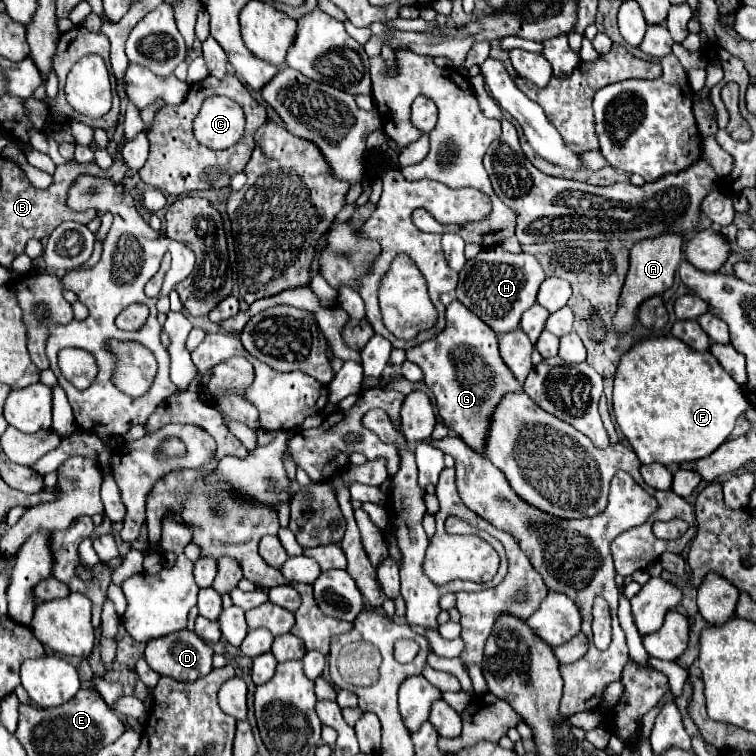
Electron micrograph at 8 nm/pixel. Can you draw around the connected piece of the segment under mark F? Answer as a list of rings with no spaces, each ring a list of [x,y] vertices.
[[[652,336],[646,340],[636,342],[620,360],[618,364],[618,372],[614,378],[614,416],[616,422],[620,426],[620,430],[624,432],[624,436],[628,438],[628,442],[632,444],[634,452],[638,454],[638,458],[642,460],[642,464],[652,464],[652,462],[660,462],[664,466],[670,464],[682,464],[682,462],[692,462],[692,460],[700,460],[708,454],[712,454],[732,432],[736,418],[748,408],[748,400],[744,398],[744,390],[732,380],[732,376],[720,366],[720,362],[710,354],[710,352],[696,352],[690,346],[686,346],[682,340],[674,338],[674,336]]]

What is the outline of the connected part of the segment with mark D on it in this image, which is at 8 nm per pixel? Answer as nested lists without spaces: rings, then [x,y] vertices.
[[[182,630],[176,634],[168,634],[168,636],[160,636],[148,642],[146,646],[146,662],[148,666],[158,672],[160,676],[168,676],[178,680],[178,682],[194,682],[200,676],[206,676],[212,670],[212,648],[196,634],[190,630]]]

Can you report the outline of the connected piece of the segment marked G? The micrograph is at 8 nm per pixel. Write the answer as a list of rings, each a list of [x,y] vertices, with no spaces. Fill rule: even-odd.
[[[460,302],[446,308],[446,328],[430,342],[406,350],[410,362],[416,362],[424,372],[426,386],[434,392],[438,412],[444,424],[454,430],[470,448],[486,452],[486,438],[492,410],[504,394],[522,392],[522,384],[510,374],[510,368],[498,354],[498,338],[476,314],[464,310]],[[466,346],[466,348],[460,348]]]

